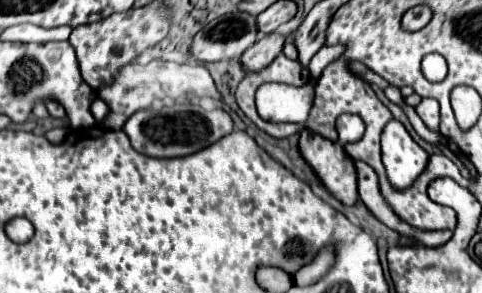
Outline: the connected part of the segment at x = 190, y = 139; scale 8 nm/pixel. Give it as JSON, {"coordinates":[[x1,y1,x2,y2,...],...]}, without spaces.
{"coordinates":[[171,105,171,107,161,107,159,111,155,109,143,109,133,113,125,125,123,131,127,133,127,137,131,139,131,145,135,151,149,155,149,157,185,157,191,153,197,153,209,145,213,145,215,141,219,141,223,135,229,135,233,131,233,119,229,117,229,113,225,113,223,109,203,109,197,105]]}

